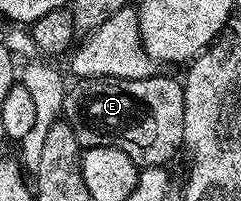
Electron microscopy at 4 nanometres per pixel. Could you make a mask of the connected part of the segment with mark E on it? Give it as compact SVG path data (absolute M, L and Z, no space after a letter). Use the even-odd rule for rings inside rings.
M84 78L73 83L62 98L61 117L71 126L82 148L88 146L111 146L128 152L139 168L166 166L174 158L178 149L183 149L186 141L184 132L184 92L183 83L174 78Z

